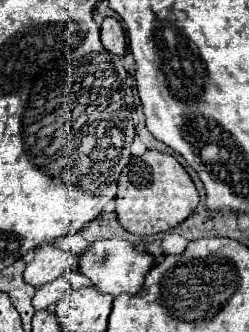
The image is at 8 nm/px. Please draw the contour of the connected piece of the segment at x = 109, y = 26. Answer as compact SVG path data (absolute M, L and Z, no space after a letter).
M107 17L101 25L101 41L103 47L113 53L113 55L123 55L125 53L125 31L121 23L113 17Z

